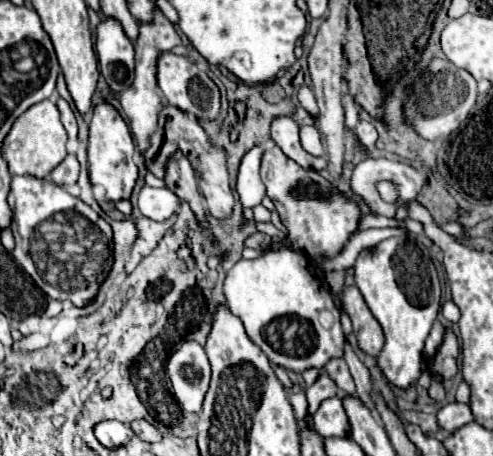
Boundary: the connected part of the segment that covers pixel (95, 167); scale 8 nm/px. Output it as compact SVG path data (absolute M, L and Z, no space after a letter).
M98 104L90 120L90 134L88 134L90 170L88 172L90 172L92 186L102 186L106 190L106 200L110 202L130 200L138 180L138 166L134 162L134 152L136 146L132 142L130 128L126 126L124 118L110 104Z

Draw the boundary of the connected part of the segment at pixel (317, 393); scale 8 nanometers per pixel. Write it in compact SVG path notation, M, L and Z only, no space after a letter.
M322 372L318 376L318 380L306 388L306 398L310 404L310 426L312 426L312 414L318 410L320 402L326 398L332 398L336 394L338 394L338 386L334 384L334 380L326 372Z

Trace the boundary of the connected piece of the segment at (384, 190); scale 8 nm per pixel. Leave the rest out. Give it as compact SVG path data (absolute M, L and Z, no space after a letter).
M380 180L380 182L376 184L376 190L378 190L378 194L382 196L384 202L394 204L396 198L398 198L398 184L394 184L392 180Z

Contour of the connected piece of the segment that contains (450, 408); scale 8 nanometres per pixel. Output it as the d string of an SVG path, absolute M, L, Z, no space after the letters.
M452 402L452 404L446 404L444 408L438 410L436 420L438 420L438 426L444 428L446 432L456 432L464 424L472 422L472 412L470 412L468 404Z

